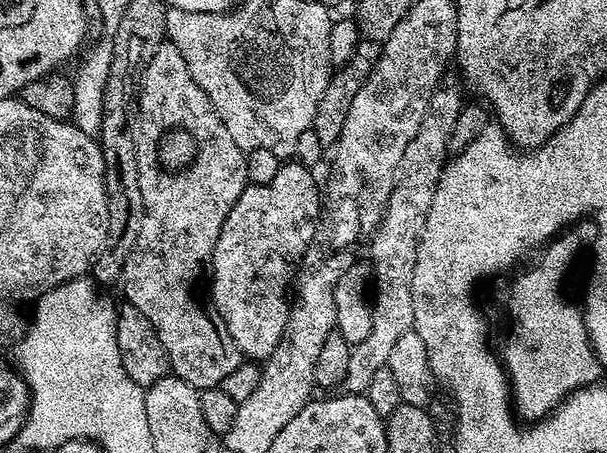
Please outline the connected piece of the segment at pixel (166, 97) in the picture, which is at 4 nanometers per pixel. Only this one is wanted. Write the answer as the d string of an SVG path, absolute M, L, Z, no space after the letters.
M163 41L160 49L156 49L156 53L152 53L152 61L148 61L140 80L136 159L137 172L140 173L141 200L146 206L146 215L142 218L136 245L130 251L130 256L126 258L126 264L122 267L120 288L122 287L123 293L126 294L125 302L140 309L140 313L144 313L144 317L148 317L148 321L152 321L152 325L170 358L171 372L179 375L184 381L188 381L188 385L199 389L217 387L222 384L224 377L228 377L228 373L232 373L232 369L236 369L236 365L244 362L242 350L238 348L236 341L232 341L232 333L228 333L228 325L224 325L220 313L214 308L214 296L210 293L212 278L210 266L216 249L216 241L220 237L220 229L224 229L224 221L228 217L228 213L232 213L232 205L236 205L240 193L248 185L246 152L240 149L240 145L236 145L236 141L232 141L232 133L228 133L228 129L224 129L224 121L220 121L208 93L204 93L204 89L200 89L200 85L196 85L192 73L188 73L188 61L184 61L180 49L176 49L176 45L169 41Z

